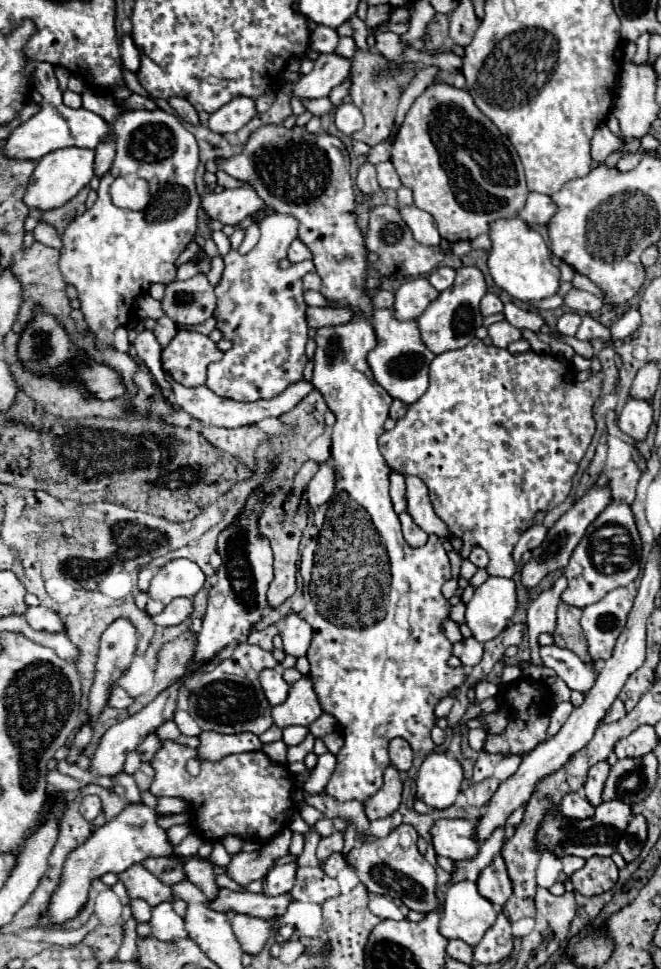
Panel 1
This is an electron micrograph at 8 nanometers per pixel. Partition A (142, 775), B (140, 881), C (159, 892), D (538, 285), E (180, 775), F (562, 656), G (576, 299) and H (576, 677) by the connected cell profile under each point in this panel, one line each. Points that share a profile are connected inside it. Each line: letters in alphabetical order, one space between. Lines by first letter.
A
B C
D
E
F H
G

